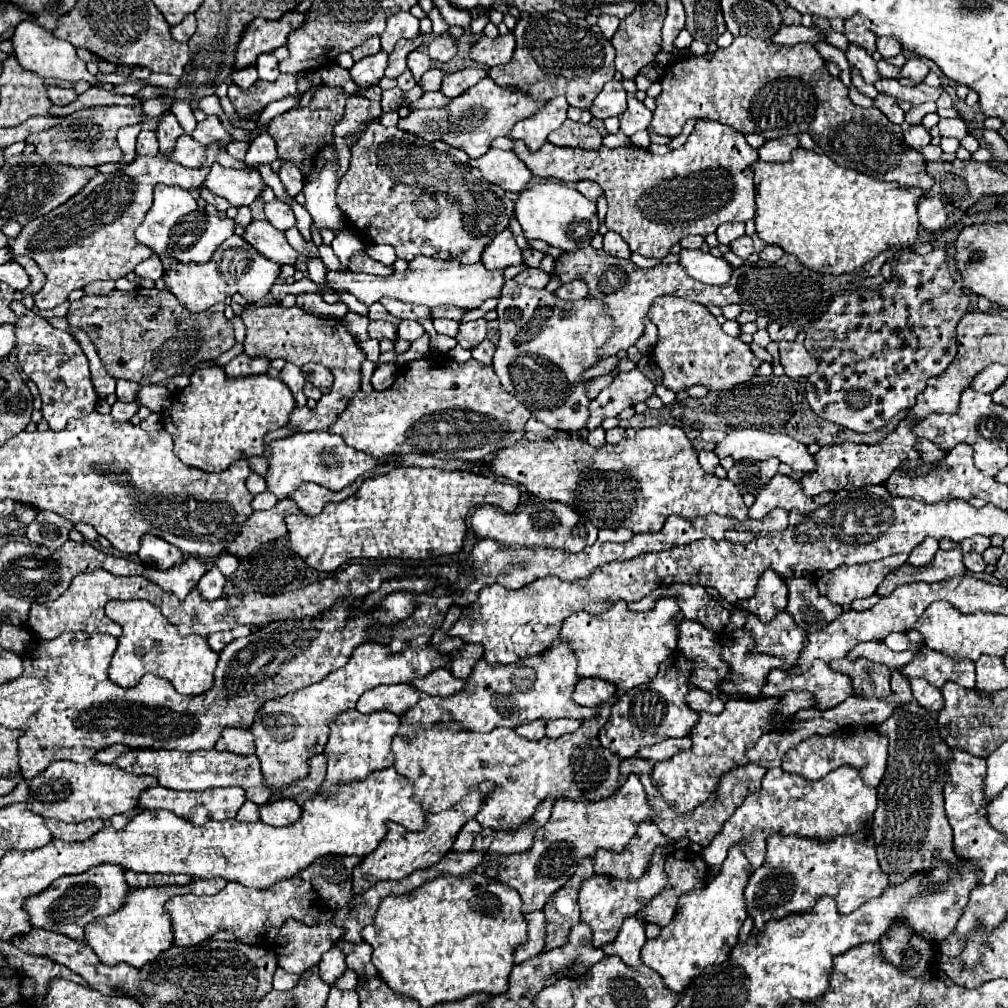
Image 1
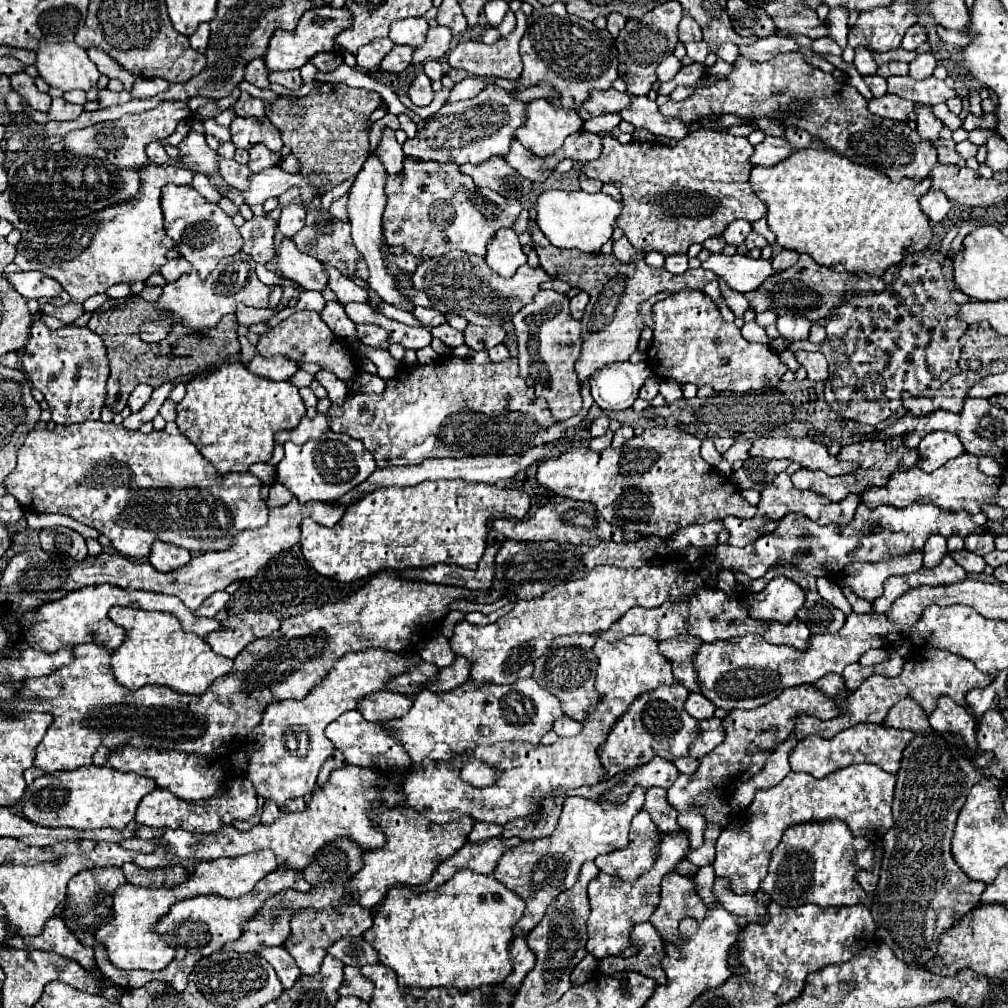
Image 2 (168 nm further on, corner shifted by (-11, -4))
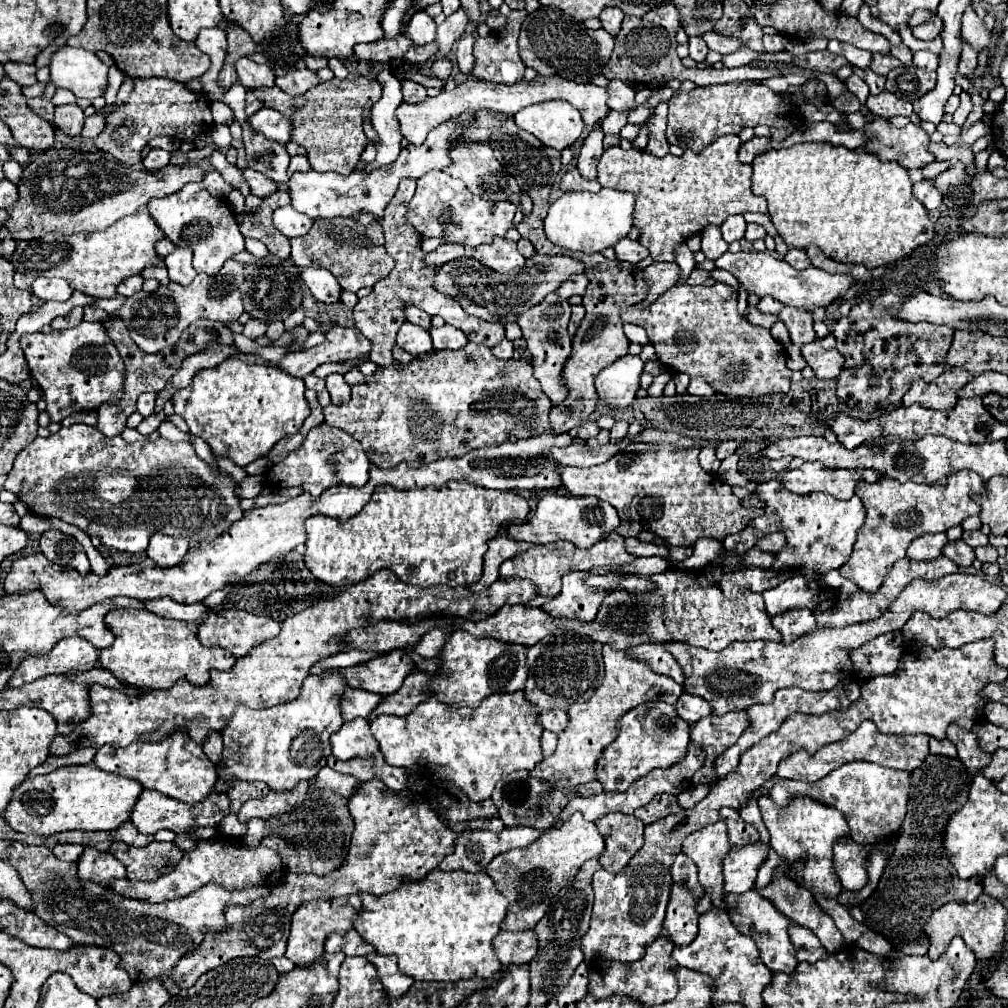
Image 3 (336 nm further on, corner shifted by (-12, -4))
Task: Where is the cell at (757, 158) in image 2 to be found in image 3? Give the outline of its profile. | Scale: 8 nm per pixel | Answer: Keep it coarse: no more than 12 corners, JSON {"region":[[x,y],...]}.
{"region":[[754,137],[742,143],[740,161],[752,163],[770,151],[770,137]]}

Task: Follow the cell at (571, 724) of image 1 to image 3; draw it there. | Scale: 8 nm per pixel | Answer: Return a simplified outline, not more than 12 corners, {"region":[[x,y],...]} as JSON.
{"region":[[562,709],[542,711],[538,723],[562,733],[568,727],[568,713]]}

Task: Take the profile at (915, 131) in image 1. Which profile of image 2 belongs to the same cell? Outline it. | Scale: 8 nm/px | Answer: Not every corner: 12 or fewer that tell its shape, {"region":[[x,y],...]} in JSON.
{"region":[[915,105],[917,133],[927,141],[939,139],[943,123],[931,105]]}

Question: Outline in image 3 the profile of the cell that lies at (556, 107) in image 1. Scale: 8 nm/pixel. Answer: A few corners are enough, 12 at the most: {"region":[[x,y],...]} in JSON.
{"region":[[566,101],[518,111],[518,129],[546,147],[572,147],[584,129]]}

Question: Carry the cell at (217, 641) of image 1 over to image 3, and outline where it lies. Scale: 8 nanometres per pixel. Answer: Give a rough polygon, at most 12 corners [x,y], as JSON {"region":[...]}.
{"region":[[242,609],[210,613],[198,629],[204,647],[234,657],[280,633],[272,617]]}

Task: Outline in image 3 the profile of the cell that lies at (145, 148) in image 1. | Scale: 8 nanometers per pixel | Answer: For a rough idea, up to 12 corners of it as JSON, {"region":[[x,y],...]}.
{"region":[[150,149],[142,161],[148,171],[164,169],[170,151]]}

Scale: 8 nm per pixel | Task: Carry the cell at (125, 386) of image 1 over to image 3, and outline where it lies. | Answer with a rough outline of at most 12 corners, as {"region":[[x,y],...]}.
{"region":[[156,393],[138,397],[138,413],[152,415]]}

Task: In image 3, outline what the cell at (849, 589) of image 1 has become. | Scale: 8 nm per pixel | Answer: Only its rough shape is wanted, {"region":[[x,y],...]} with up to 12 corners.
{"region":[[974,471],[856,485],[866,509],[838,571],[876,593],[924,533],[978,515]]}

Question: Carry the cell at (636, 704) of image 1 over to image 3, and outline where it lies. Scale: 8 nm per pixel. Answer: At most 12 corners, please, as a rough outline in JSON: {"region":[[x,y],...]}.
{"region":[[664,701],[620,717],[596,777],[624,791],[686,757],[690,725]]}

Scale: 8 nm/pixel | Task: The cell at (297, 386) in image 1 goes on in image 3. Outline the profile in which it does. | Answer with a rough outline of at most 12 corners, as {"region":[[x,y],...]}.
{"region":[[306,389],[310,415],[304,421],[302,433],[324,421],[322,407],[314,391]]}

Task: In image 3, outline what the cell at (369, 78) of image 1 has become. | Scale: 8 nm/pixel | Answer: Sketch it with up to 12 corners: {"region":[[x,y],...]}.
{"region":[[434,43],[410,47],[406,63],[424,63],[436,53]]}

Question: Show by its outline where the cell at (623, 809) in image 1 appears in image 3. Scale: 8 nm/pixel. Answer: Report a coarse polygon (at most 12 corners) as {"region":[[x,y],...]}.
{"region":[[574,813],[486,873],[510,901],[502,931],[526,931],[600,857],[596,823]]}

